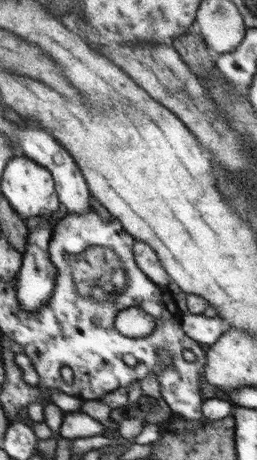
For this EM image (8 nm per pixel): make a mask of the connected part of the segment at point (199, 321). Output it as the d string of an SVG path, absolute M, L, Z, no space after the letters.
M203 313L198 315L184 314L183 328L189 338L210 346L230 329L229 323L220 316L208 317Z

